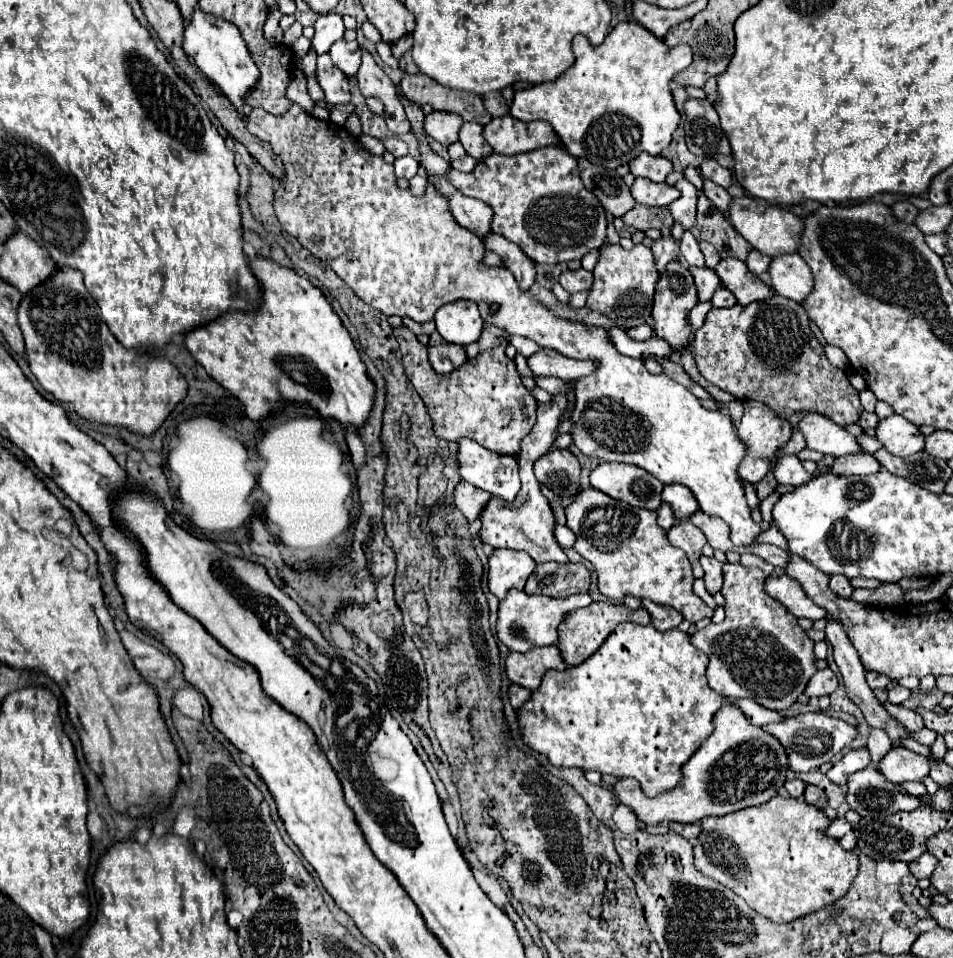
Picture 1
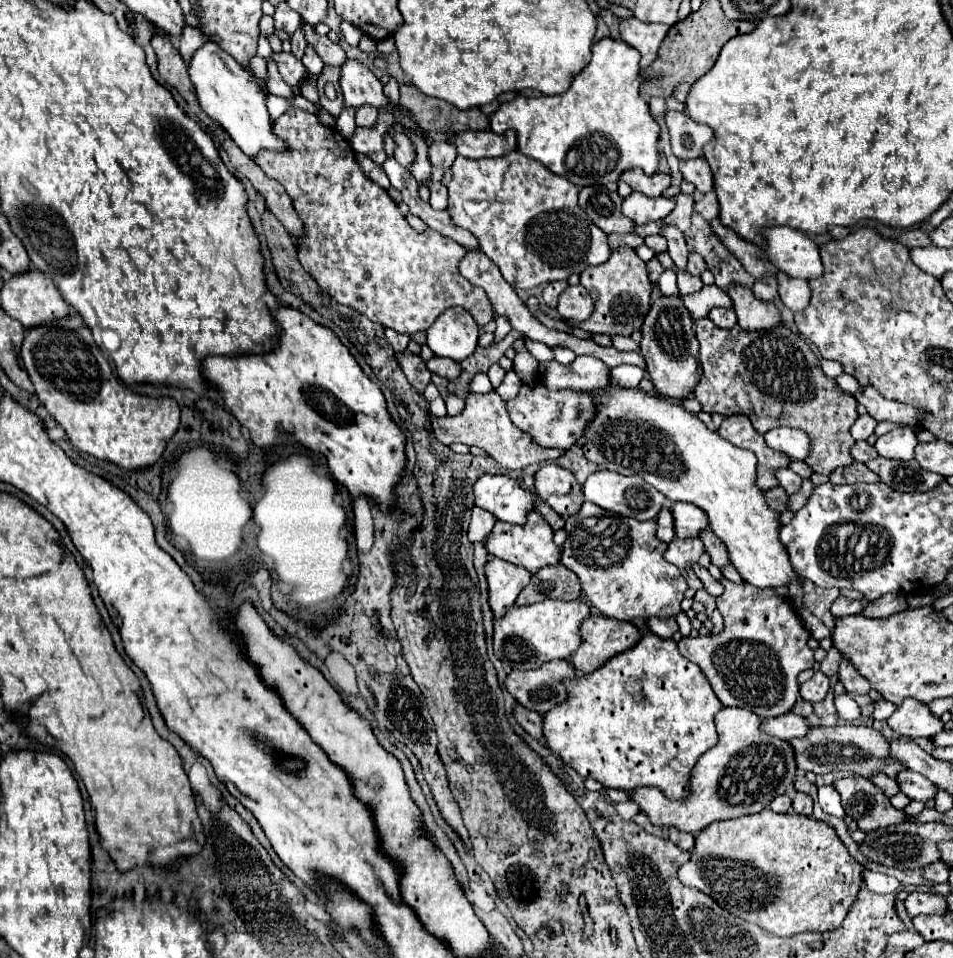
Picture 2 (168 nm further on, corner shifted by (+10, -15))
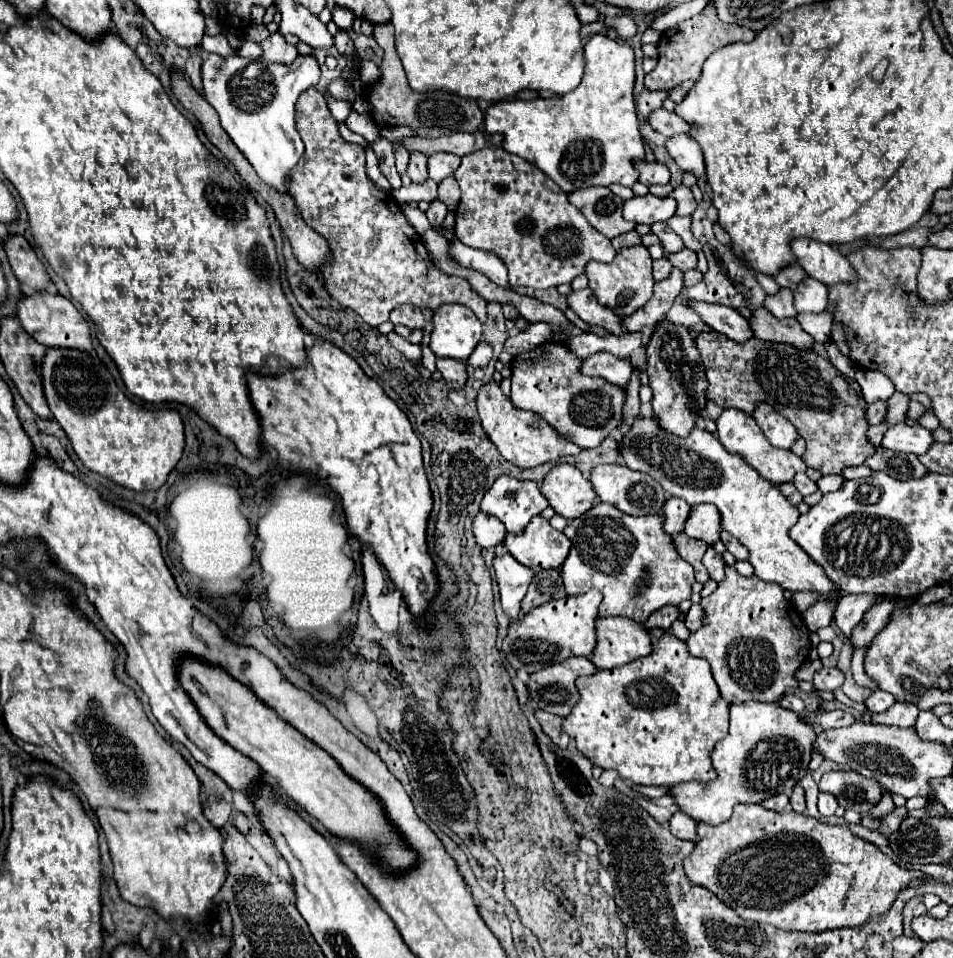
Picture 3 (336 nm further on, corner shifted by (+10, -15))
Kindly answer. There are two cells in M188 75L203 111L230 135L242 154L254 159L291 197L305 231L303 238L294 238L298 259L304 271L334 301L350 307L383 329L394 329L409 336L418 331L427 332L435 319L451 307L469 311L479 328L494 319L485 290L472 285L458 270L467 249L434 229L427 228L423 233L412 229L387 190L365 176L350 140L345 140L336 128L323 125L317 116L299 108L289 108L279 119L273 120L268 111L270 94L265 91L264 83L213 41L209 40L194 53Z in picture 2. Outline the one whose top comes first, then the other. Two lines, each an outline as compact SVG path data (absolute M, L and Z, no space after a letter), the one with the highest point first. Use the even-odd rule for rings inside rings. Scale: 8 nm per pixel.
M209 40L194 53L188 75L203 111L230 135L242 154L254 159L261 151L287 152L288 143L274 132L274 120L268 111L270 94L265 91L264 83L217 43Z
M289 108L285 114L282 114L279 119L274 120L274 132L277 136L281 136L285 142L288 143L287 152L271 152L271 151L261 151L258 158L254 158L257 162L257 165L260 165L263 172L285 188L291 201L294 203L295 212L301 218L301 221L304 223L305 236L301 239L294 238L294 243L298 245L297 255L298 259L301 262L301 265L304 268L304 271L307 271L317 284L327 295L333 298L334 301L340 303L343 306L350 307L350 309L355 310L361 316L364 316L366 320L374 322L382 326L382 328L390 328L398 331L400 334L408 334L409 336L413 333L418 333L418 331L427 332L427 329L435 322L435 319L443 313L443 311L450 309L451 307L463 307L463 309L469 311L471 316L474 317L475 322L479 325L479 328L485 327L492 319L494 319L494 312L492 306L490 306L490 301L488 299L485 290L482 290L481 287L472 285L468 279L465 279L461 272L458 270L459 261L463 256L463 253L466 252L466 248L459 245L459 243L444 237L444 235L438 234L438 231L434 229L427 228L426 232L418 233L415 229L411 228L409 222L403 216L393 198L387 193L387 190L383 189L379 184L371 179L368 176L365 176L359 162L357 162L356 151L351 147L350 140L345 140L343 135L333 127L328 127L323 125L317 116L312 115L309 111L304 111L299 108Z

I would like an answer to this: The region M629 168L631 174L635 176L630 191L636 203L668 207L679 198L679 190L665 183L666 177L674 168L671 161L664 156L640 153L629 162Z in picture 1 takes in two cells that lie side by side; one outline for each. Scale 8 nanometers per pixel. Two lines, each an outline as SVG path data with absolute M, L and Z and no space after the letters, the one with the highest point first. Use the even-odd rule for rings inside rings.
M640 153L629 162L631 174L635 177L646 178L657 184L665 183L671 171L674 171L671 161L664 156L651 156L649 153Z
M635 177L630 191L636 203L653 207L668 207L680 196L675 186L668 186L666 183L657 184L640 177Z

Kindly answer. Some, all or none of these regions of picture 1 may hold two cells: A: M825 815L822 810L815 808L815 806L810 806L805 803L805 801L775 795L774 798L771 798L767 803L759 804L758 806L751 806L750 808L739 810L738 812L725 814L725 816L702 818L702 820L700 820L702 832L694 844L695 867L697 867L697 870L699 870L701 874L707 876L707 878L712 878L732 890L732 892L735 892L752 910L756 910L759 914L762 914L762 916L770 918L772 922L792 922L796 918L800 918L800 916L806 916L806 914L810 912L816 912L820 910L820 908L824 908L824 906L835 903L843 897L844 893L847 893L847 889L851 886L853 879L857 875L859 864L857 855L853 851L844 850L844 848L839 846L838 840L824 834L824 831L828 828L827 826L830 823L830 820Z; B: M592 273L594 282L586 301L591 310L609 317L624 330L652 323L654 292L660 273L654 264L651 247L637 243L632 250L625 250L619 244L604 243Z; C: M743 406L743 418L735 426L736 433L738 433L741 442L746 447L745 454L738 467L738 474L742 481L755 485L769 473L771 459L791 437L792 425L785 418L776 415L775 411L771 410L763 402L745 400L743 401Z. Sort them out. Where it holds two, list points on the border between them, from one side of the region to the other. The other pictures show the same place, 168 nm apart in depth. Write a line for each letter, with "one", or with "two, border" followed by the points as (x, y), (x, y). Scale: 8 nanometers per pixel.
A: one
B: one
C: one

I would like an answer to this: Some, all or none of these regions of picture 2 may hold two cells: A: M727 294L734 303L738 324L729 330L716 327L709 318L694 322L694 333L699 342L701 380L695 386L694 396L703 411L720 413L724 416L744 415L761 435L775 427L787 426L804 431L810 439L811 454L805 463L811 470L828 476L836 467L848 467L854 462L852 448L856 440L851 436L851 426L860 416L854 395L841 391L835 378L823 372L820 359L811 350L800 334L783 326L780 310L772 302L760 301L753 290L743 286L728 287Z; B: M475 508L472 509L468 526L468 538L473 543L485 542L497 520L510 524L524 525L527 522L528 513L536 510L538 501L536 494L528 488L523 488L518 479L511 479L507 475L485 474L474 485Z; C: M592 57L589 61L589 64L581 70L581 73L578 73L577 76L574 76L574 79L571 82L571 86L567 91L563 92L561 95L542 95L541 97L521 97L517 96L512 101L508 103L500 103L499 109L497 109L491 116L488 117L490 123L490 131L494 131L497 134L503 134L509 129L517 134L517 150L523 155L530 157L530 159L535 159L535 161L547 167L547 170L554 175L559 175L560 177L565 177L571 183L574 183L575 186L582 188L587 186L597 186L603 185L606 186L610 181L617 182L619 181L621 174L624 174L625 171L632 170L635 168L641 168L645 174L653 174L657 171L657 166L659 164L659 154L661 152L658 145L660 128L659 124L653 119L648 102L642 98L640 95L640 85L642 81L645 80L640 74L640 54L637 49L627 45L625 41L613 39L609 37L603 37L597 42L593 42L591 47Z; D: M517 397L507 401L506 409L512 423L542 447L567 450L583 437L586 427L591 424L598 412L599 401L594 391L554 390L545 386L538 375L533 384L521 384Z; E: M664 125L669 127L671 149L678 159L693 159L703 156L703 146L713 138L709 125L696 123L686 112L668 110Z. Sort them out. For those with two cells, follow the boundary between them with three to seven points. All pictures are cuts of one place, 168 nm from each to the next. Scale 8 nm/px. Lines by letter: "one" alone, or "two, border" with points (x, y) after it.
A: two, border (738, 323), (743, 329), (750, 331), (770, 329), (782, 325)
B: two, border (475, 506), (485, 508), (497, 519)
C: one
D: one
E: one

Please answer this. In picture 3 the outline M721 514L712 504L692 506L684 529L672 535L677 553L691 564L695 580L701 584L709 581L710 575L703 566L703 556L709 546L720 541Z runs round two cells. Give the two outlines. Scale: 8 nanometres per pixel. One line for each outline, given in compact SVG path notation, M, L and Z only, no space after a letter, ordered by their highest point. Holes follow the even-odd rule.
M699 504L692 506L682 533L713 546L720 541L721 530L721 514L717 507L712 504Z
M682 532L672 535L672 539L677 553L693 567L695 580L701 584L707 583L710 575L702 560L710 545L699 539L692 539Z

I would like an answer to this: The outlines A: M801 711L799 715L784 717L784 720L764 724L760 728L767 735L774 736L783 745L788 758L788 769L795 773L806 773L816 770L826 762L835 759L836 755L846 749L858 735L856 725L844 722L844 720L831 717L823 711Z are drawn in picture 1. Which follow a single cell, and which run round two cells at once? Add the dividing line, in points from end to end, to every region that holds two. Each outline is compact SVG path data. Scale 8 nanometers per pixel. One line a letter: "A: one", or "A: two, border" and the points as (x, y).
A: one

